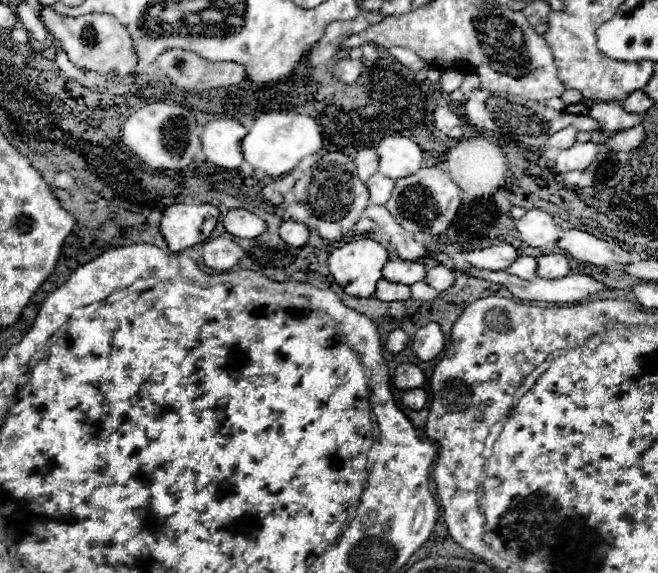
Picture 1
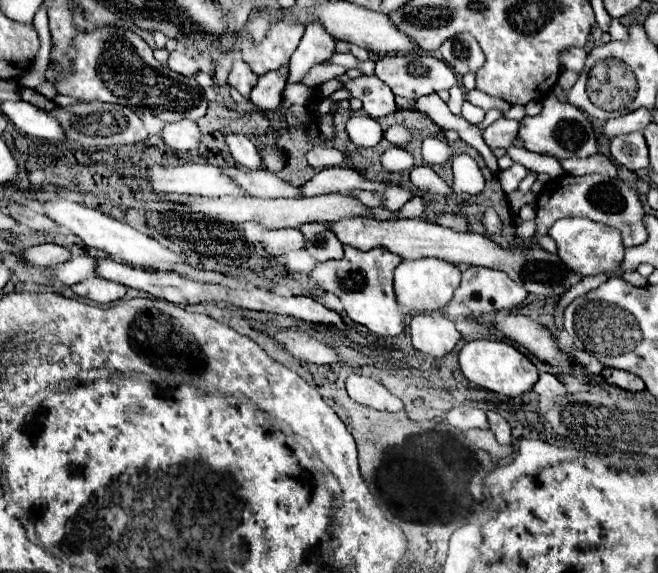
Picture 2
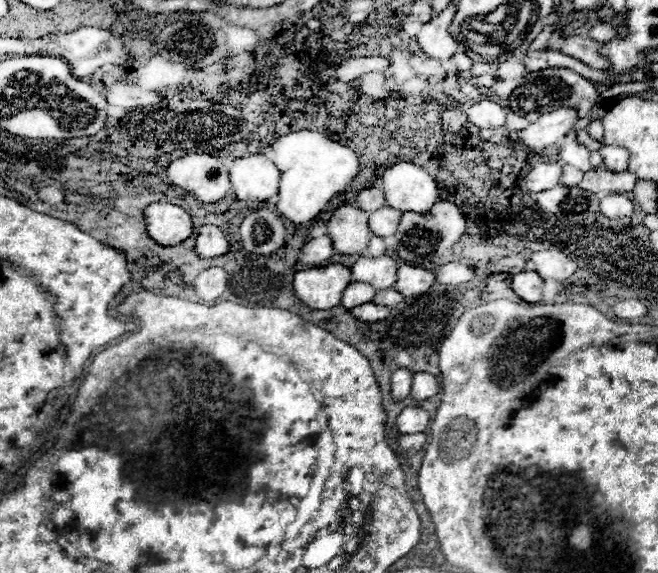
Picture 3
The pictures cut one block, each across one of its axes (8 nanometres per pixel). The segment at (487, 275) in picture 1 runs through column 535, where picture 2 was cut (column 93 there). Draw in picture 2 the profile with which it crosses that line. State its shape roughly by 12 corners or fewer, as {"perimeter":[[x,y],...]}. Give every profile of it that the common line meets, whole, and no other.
{"perimeter":[[104,278],[70,286],[78,296],[100,304],[120,300],[126,286]]}

